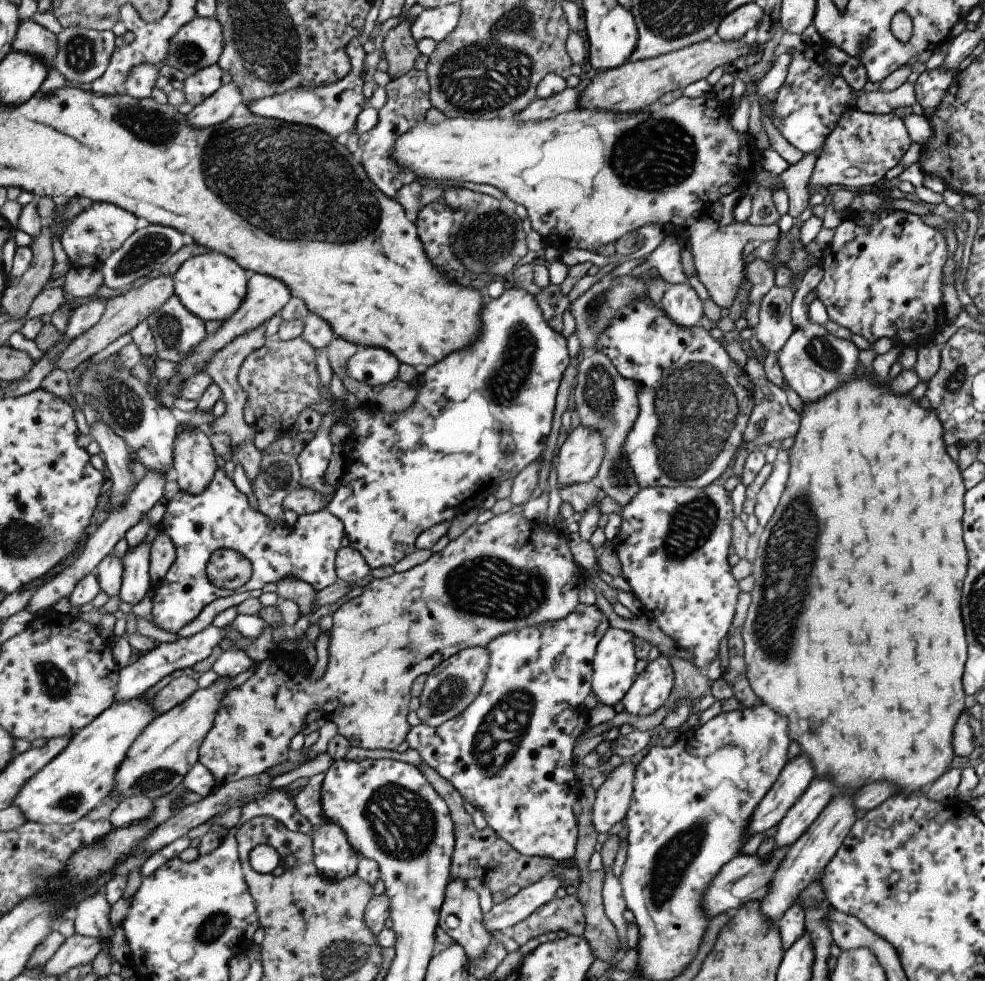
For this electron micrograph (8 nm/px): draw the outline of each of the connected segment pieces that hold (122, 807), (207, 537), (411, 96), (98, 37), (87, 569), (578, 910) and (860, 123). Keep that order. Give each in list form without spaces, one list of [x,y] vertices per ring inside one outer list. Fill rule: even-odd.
[[[135,795],[123,799],[116,808],[110,814],[108,818],[114,827],[126,827],[133,824],[135,821],[139,822],[143,819],[148,819],[151,815],[154,815],[154,801],[147,795]]]
[[[222,469],[216,472],[215,478],[211,481],[209,488],[205,489],[205,492],[195,495],[181,490],[173,496],[167,502],[164,520],[161,525],[157,525],[157,528],[163,528],[163,531],[173,539],[178,550],[178,560],[165,575],[165,578],[155,586],[155,594],[152,598],[152,621],[168,633],[177,634],[181,628],[185,628],[189,622],[193,622],[205,610],[205,606],[209,606],[211,602],[240,592],[238,589],[217,588],[209,580],[210,560],[215,553],[222,549],[233,549],[240,552],[253,563],[252,577],[241,588],[241,591],[250,592],[265,588],[265,584],[268,582],[269,584],[271,582],[279,584],[283,579],[290,577],[309,583],[316,591],[320,591],[334,585],[341,579],[337,572],[336,559],[341,546],[343,546],[343,538],[347,534],[346,526],[338,516],[335,516],[329,509],[325,509],[304,514],[298,517],[293,524],[274,521],[259,509],[253,508],[249,504],[249,498],[235,486],[235,482]]]
[[[413,70],[407,72],[405,76],[391,78],[386,84],[388,101],[385,106],[378,111],[377,124],[366,133],[360,135],[359,157],[375,181],[381,192],[388,197],[396,199],[399,190],[406,184],[418,179],[418,174],[410,168],[402,167],[394,156],[394,148],[399,139],[408,133],[414,126],[425,122],[425,117],[432,110],[434,104],[431,100],[430,76],[426,70]]]
[[[69,27],[62,29],[57,36],[58,53],[54,58],[54,66],[74,86],[97,80],[108,69],[113,53],[117,50],[117,36],[113,30],[98,31],[87,27]]]
[[[147,470],[143,480],[135,487],[129,498],[120,507],[112,509],[106,520],[97,528],[91,537],[88,538],[80,557],[77,557],[72,565],[63,567],[61,570],[62,573],[59,573],[51,582],[41,586],[33,595],[31,602],[26,607],[27,610],[35,616],[35,613],[41,610],[41,608],[46,608],[50,611],[55,602],[59,602],[59,600],[65,598],[65,596],[71,596],[75,587],[88,574],[95,572],[99,564],[101,564],[101,561],[108,554],[113,552],[113,548],[117,546],[117,542],[121,542],[121,540],[127,536],[129,528],[137,526],[148,512],[151,512],[153,508],[157,506],[157,503],[163,500],[163,490],[165,490],[165,484],[167,484],[168,480],[167,473],[164,475],[160,472]]]
[[[574,894],[563,898],[553,897],[549,902],[538,906],[514,924],[508,934],[520,948],[526,949],[541,934],[565,930],[568,935],[577,936],[582,934],[584,926],[583,907]]]
[[[852,107],[847,108],[825,137],[818,152],[806,184],[809,196],[815,200],[827,186],[837,184],[847,186],[850,190],[871,188],[877,180],[885,176],[889,168],[898,164],[911,142],[903,121],[894,113],[864,113]]]

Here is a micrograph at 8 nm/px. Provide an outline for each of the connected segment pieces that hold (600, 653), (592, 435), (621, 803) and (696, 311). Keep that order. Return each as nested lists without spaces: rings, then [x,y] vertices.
[[[609,627],[597,643],[591,663],[591,690],[597,703],[612,707],[622,700],[623,695],[634,681],[637,674],[633,671],[636,661],[633,655],[633,637],[626,630]]]
[[[578,425],[558,448],[557,487],[594,481],[603,457],[602,434],[594,428]]]
[[[624,759],[594,792],[591,822],[597,834],[607,832],[626,815],[631,795],[635,765]]]
[[[687,282],[667,284],[659,306],[676,325],[690,327],[704,321],[701,300]]]

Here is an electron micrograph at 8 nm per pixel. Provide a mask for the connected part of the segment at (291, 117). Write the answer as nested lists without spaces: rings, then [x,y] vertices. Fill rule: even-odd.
[[[360,37],[351,40],[348,52],[353,67],[349,75],[338,83],[322,87],[297,87],[281,94],[266,96],[257,99],[250,104],[249,112],[270,119],[284,120],[293,124],[309,125],[315,129],[321,129],[337,138],[341,134],[351,134],[357,130],[357,118],[359,114],[369,107],[365,100],[363,86],[365,86],[365,48]]]

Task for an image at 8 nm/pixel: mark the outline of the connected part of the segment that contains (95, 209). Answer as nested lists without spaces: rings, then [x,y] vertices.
[[[95,203],[83,209],[76,217],[70,220],[69,226],[64,230],[62,245],[68,254],[70,263],[75,267],[97,267],[103,263],[116,250],[119,250],[125,240],[137,232],[137,218],[135,213],[121,208],[113,203]]]

